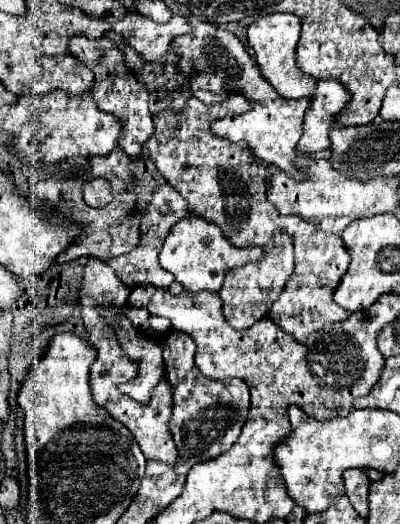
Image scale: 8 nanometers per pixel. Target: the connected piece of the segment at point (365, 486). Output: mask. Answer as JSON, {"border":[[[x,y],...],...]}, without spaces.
{"border":[[[351,468],[343,472],[343,482],[345,482],[345,494],[349,492],[353,500],[361,500],[361,504],[365,502],[367,494],[369,494],[369,484],[371,478],[367,476],[365,468]]]}

